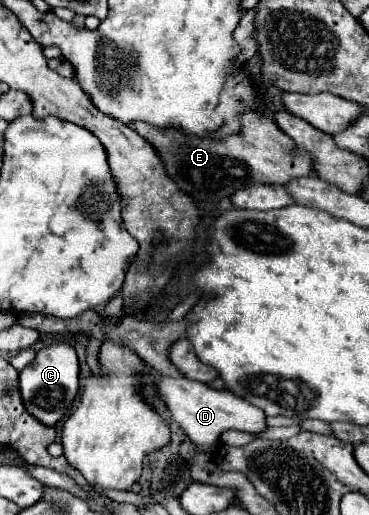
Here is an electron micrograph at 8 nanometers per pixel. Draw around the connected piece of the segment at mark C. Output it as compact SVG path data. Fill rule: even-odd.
M57 343L43 347L37 357L19 373L19 391L25 409L43 425L55 425L69 411L79 391L79 359L71 345Z

